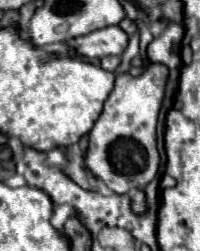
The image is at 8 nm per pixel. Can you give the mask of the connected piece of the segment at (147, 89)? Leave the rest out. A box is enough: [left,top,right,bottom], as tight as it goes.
[84,64,168,194]

